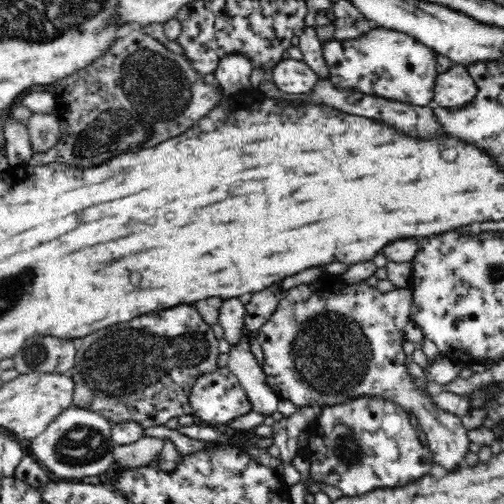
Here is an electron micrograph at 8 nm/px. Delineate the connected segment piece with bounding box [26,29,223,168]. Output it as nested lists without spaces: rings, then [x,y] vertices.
[[[137,29],[125,30],[118,38],[114,38],[114,42],[104,50],[102,56],[86,64],[86,68],[78,68],[76,72],[60,79],[52,86],[52,92],[56,96],[54,113],[58,116],[60,138],[46,151],[35,152],[26,163],[31,167],[62,162],[70,166],[90,168],[102,164],[104,160],[116,158],[118,154],[138,152],[148,144],[156,146],[186,132],[220,105],[223,99],[219,84],[206,83],[203,75],[194,70],[191,63],[180,54],[170,51],[166,44]]]

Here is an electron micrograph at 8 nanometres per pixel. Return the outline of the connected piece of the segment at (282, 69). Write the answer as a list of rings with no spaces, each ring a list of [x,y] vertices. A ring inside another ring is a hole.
[[[282,59],[272,66],[267,77],[286,94],[306,94],[318,81],[316,73],[303,60]]]

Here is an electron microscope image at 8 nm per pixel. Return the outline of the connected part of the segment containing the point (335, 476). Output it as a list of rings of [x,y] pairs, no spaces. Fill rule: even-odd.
[[[360,396],[318,408],[317,418],[306,428],[305,456],[310,463],[312,478],[336,486],[346,496],[360,496],[378,489],[400,488],[430,475],[435,465],[433,452],[418,441],[418,430],[409,422],[408,412],[396,402],[380,396]]]

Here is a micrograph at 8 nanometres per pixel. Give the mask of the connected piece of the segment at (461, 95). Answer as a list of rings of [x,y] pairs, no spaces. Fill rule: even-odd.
[[[454,64],[450,70],[440,73],[435,82],[432,105],[438,105],[440,110],[458,110],[464,108],[476,96],[478,87],[475,80],[468,74],[464,64]]]

